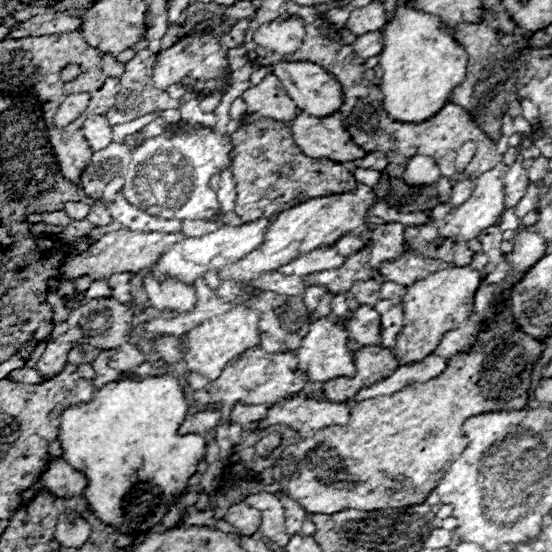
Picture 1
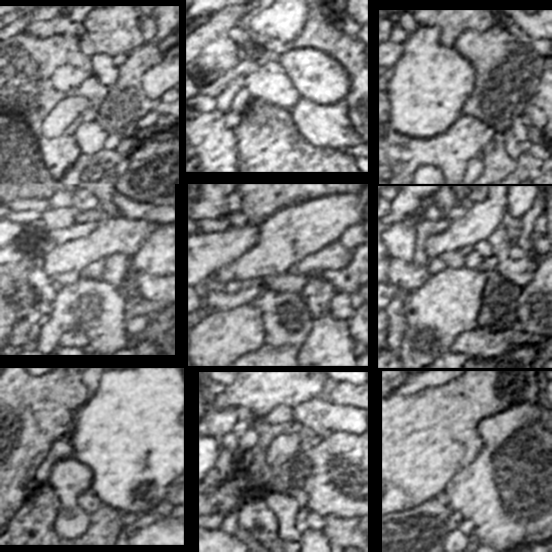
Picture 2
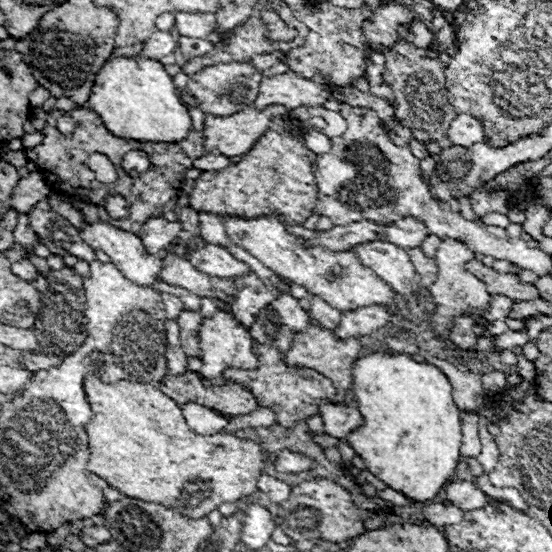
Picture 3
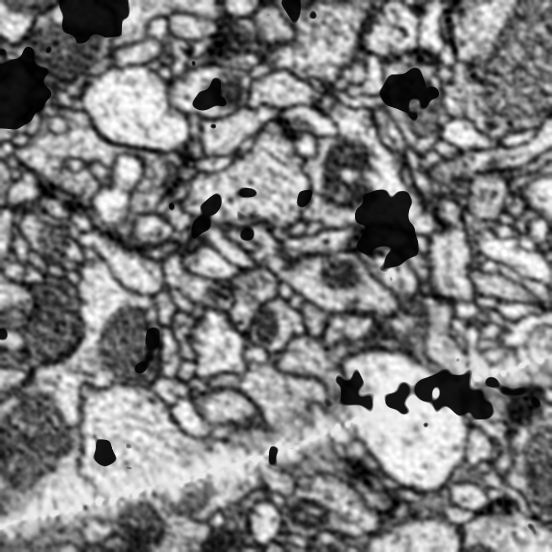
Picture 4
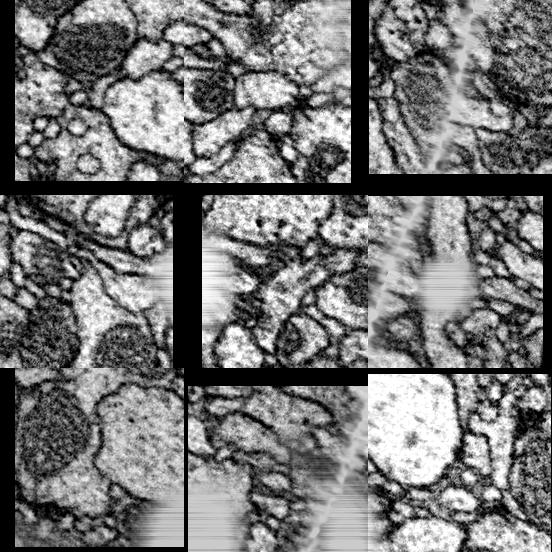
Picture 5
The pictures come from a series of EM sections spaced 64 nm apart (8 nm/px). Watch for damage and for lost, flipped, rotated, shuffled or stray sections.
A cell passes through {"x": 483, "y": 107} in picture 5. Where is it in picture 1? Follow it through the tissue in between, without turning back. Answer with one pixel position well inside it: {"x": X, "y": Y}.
{"x": 97, "y": 134}

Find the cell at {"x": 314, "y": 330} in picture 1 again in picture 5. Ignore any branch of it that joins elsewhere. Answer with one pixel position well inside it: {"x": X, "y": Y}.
{"x": 242, "y": 363}

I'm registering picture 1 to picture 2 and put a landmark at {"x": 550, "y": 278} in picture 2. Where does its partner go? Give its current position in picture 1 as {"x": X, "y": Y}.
{"x": 541, "y": 277}

